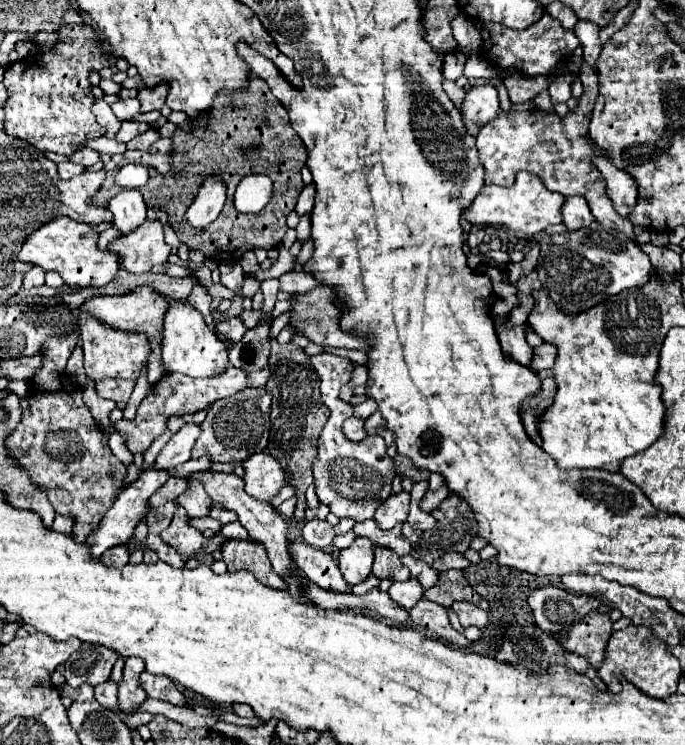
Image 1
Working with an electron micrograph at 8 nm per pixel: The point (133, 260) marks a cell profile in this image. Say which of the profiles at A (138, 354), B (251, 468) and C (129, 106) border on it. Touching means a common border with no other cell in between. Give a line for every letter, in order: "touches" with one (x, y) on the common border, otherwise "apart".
A: apart
B: apart
C: apart

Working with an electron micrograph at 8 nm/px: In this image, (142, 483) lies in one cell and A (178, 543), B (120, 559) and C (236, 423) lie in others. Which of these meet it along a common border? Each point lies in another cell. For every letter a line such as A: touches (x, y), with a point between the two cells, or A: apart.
A: apart
B: touches (113, 547)
C: apart

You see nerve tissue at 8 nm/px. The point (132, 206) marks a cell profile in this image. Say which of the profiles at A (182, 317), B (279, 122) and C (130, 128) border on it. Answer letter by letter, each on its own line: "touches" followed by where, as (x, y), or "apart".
A: apart
B: touches (143, 197)
C: apart

